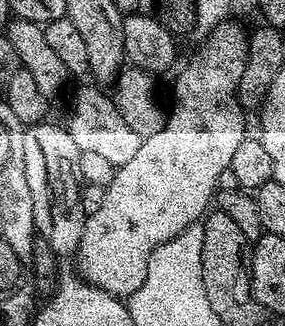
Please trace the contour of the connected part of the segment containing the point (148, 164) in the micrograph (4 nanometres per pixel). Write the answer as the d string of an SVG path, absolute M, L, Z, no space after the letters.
M237 23L208 30L209 38L197 54L176 70L173 110L168 110L165 126L155 135L141 138L134 157L116 166L99 211L85 218L76 268L89 284L113 297L127 299L139 291L153 252L210 212L219 175L229 169L235 150L245 141L247 114L237 100L237 88L243 67L247 67L249 39L246 30L233 24Z

